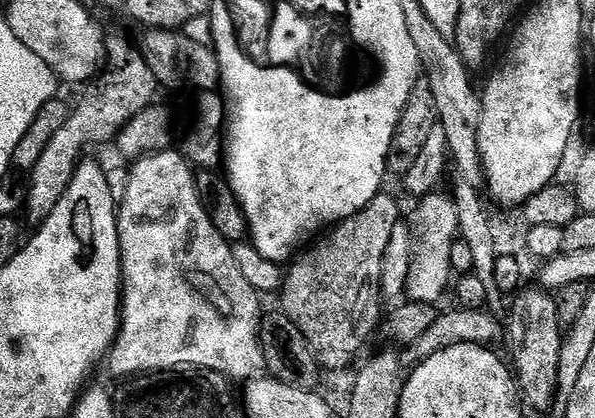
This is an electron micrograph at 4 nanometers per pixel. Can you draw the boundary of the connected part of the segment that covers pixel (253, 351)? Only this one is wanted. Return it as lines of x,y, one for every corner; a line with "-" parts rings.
169,148
135,161
129,174
127,195
116,210
122,249
122,301
118,337
108,351
111,372
118,380
179,368
215,370
231,380
258,378
267,369
261,336
263,299
244,280
230,251
231,243
216,232
198,191
195,167
183,153

